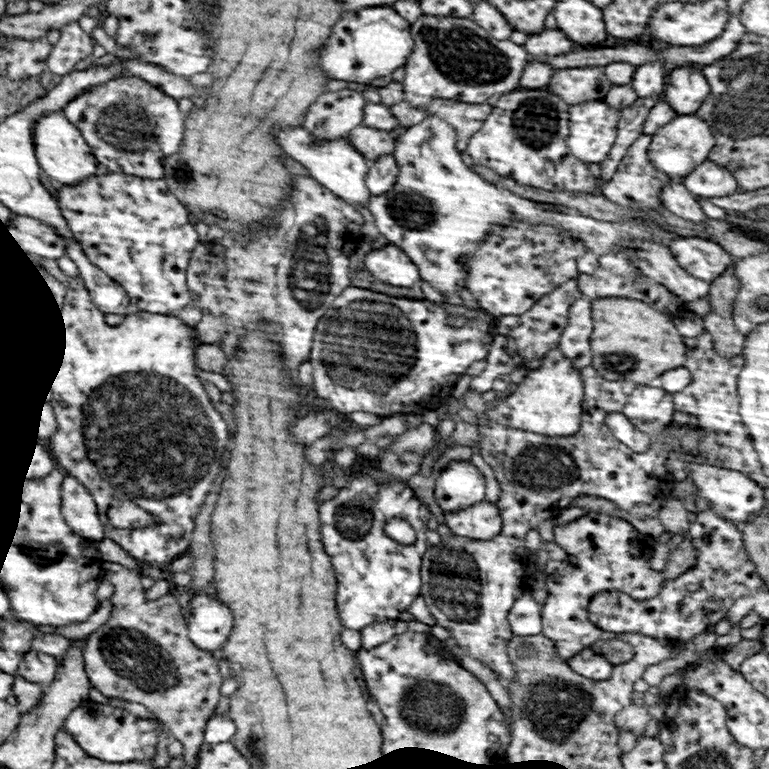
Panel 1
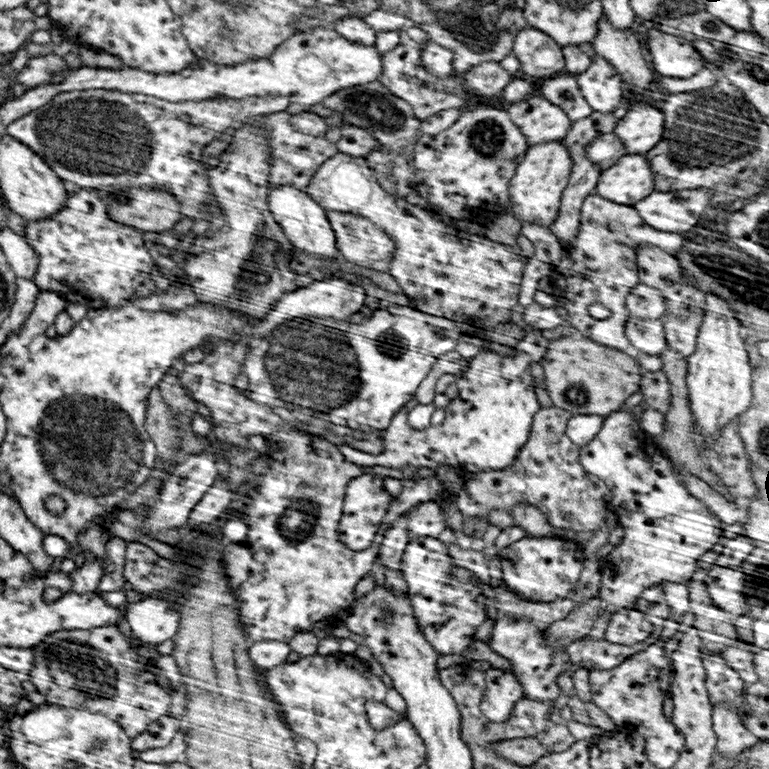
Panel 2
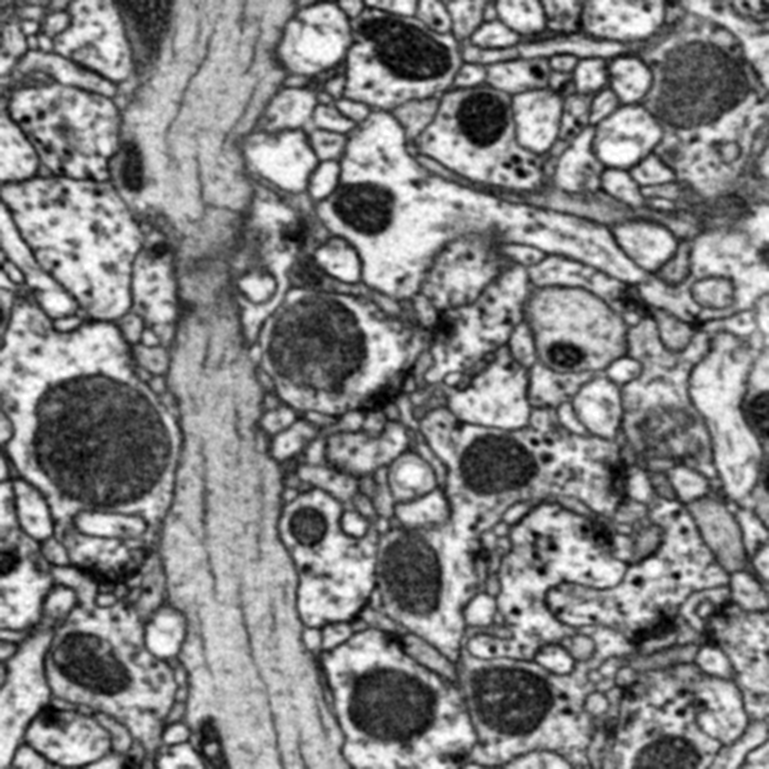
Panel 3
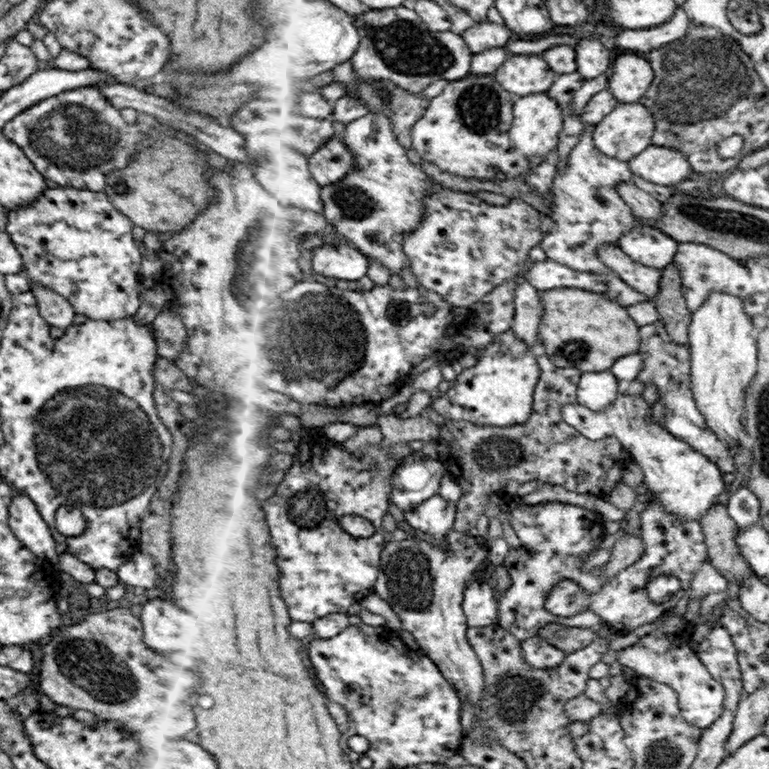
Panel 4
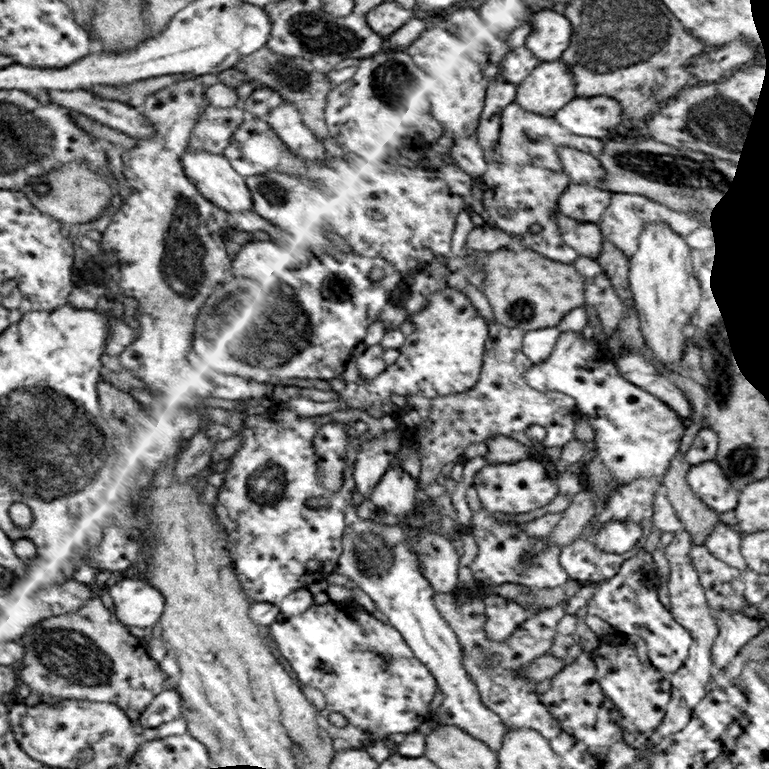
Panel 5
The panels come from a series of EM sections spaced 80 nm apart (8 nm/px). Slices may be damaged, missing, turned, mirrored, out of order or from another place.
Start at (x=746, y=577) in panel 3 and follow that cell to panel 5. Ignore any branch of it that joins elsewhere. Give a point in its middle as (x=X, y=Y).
(x=724, y=543)

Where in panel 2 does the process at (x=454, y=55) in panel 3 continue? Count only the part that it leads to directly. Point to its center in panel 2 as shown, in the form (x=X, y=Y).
(x=403, y=75)

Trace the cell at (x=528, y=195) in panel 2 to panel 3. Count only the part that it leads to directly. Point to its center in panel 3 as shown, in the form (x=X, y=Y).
(x=536, y=113)

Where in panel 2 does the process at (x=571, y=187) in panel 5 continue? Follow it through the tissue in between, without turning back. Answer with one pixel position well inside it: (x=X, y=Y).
(x=643, y=301)

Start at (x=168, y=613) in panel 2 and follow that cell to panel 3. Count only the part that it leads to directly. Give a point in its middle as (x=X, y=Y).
(x=164, y=633)

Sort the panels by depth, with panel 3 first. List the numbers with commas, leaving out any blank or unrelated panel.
3, 1, 4, 5, 2

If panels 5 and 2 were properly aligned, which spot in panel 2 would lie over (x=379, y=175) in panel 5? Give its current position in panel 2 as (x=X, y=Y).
(x=453, y=239)

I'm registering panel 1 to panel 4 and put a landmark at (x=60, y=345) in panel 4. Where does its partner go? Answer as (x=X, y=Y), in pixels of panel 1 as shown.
(x=112, y=334)

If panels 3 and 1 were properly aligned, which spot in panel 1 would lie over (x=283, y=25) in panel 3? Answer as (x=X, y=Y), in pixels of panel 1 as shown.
(x=342, y=25)

